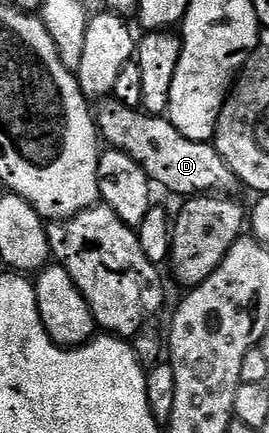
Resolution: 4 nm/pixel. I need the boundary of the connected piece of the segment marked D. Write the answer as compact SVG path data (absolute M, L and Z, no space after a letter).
M106 96L96 103L95 121L98 135L103 139L104 145L131 156L131 160L135 160L135 164L139 164L139 168L147 172L150 183L158 187L161 185L173 194L185 194L181 196L212 193L229 196L234 193L233 189L238 189L235 172L227 168L216 145L187 140L187 136L183 136L179 128L169 123L168 117L146 114L140 108L132 110L119 104L117 98Z

